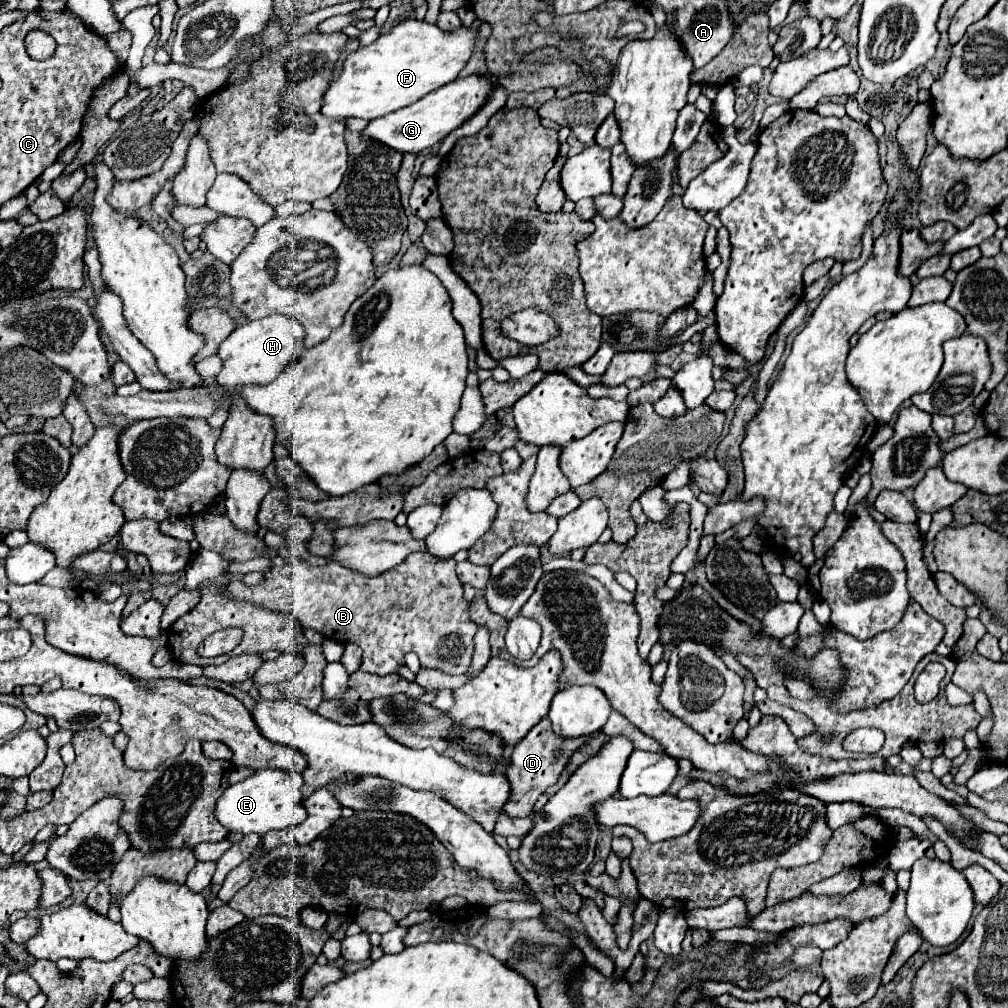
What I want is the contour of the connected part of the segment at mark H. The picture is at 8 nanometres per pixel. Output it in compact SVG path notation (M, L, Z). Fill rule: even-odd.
M271 315L265 319L249 321L237 327L217 349L223 369L217 375L217 383L223 387L243 387L243 385L267 385L271 383L287 363L303 349L303 329L293 319L285 315Z

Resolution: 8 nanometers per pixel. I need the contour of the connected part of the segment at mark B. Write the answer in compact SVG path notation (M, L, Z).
M423 551L411 553L401 565L377 577L355 575L345 567L339 567L339 563L315 567L307 561L293 559L281 567L271 567L265 571L263 581L257 585L247 587L239 579L227 585L227 593L233 597L291 613L303 623L303 627L311 627L327 639L335 639L339 643L357 643L363 649L361 669L381 677L397 673L399 667L405 665L407 653L415 653L421 661L421 667L427 669L437 669L447 675L463 675L467 671L473 655L473 637L477 633L477 625L469 619L469 603L463 599L463 595L455 595L455 591L463 591L463 587L459 587L459 579L455 579L455 559L435 559Z

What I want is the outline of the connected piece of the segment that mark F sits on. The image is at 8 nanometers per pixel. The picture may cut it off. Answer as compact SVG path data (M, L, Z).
M407 19L391 31L381 33L371 45L359 47L347 55L341 75L333 79L323 93L321 113L329 119L359 117L371 121L407 107L429 91L457 79L471 57L475 37L477 31L467 27L443 33L437 25L429 25L427 21Z

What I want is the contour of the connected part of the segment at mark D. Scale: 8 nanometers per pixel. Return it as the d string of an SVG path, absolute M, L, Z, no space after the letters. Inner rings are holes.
M543 717L521 739L521 743L515 745L515 749L511 753L511 765L507 769L507 779L511 779L511 787L515 787L515 799L511 799L511 803L507 803L507 807L505 807L507 815L509 817L529 817L533 813L533 805L539 799L539 795L559 779L569 757L585 741L587 741L587 737L583 737L583 739L559 739L551 731L551 721L547 717Z

